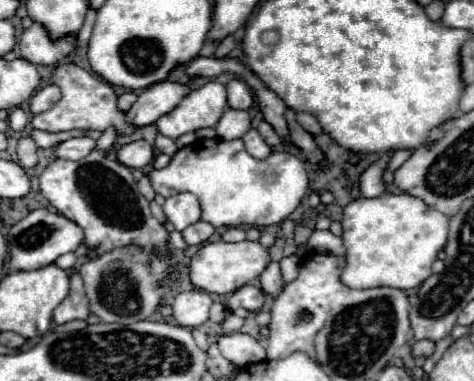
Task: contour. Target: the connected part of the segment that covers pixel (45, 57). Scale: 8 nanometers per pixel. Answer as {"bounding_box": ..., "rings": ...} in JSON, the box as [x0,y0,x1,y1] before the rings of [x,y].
{"bounding_box":[20,24,74,64],"rings":[[[32,24],[28,30],[22,32],[20,40],[20,54],[24,60],[32,64],[56,64],[64,56],[74,50],[74,38],[52,40],[48,32],[40,24]]]}

